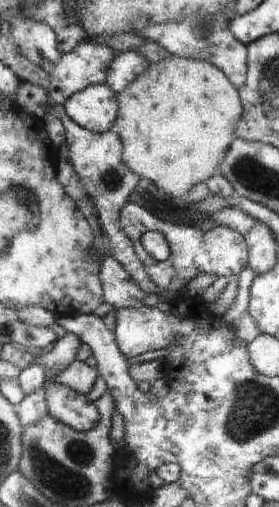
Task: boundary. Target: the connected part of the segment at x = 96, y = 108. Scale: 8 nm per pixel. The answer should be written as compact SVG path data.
M91 85L73 93L63 104L67 116L94 133L113 130L118 98L109 85Z

